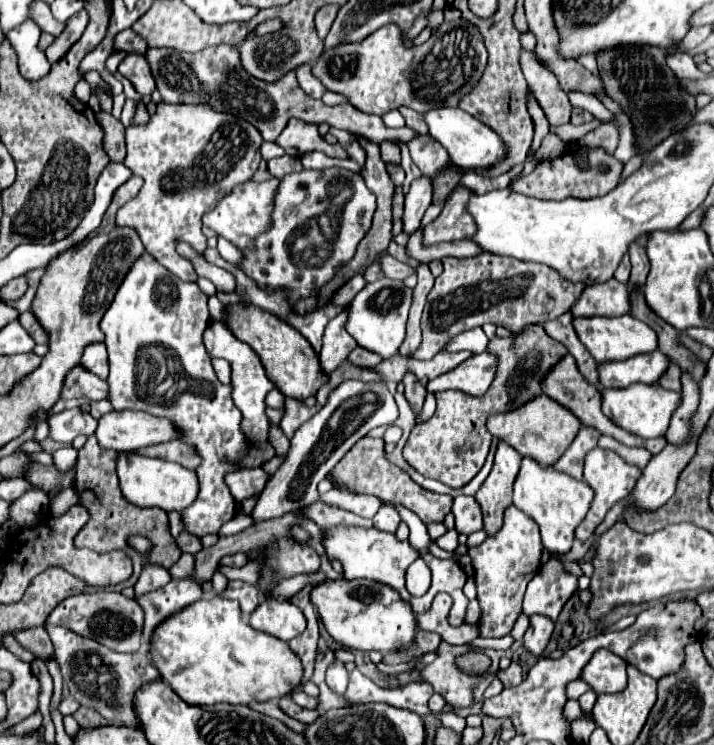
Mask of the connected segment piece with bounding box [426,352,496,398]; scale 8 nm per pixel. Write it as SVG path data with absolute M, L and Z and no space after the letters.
M490 352L474 354L454 370L430 380L426 384L426 390L432 394L442 390L460 390L468 396L480 398L492 384L494 372L496 372L496 358Z

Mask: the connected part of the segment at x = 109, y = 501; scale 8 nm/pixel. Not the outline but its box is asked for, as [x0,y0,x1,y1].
[74,434,180,592]

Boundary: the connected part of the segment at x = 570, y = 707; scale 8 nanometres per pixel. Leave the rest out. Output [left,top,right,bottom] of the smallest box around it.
[564,700,593,723]

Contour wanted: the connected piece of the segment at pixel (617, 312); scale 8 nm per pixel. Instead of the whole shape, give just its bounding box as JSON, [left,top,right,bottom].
[570,278,628,316]

